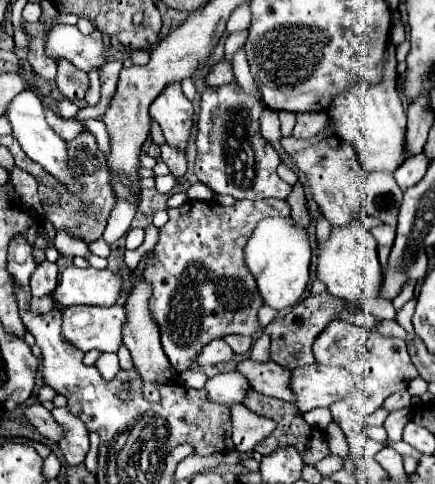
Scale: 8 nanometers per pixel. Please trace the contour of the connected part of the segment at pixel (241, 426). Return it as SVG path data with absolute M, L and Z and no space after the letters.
M243 404L233 406L231 416L233 416L233 442L235 442L235 448L239 452L253 450L277 426L273 420L261 418L259 414L253 414Z

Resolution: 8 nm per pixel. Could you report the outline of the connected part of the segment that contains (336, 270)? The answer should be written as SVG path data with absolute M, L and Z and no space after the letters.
M353 218L353 222L345 226L331 228L329 238L325 242L317 242L317 280L325 282L327 292L337 298L343 298L345 302L359 302L361 308L371 316L395 320L397 312L393 304L377 298L381 278L383 274L377 260L377 242L359 218Z

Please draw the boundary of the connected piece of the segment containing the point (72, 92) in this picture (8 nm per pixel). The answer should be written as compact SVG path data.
M61 60L59 64L57 64L57 86L59 86L59 90L61 90L61 94L65 96L65 98L69 98L71 102L75 102L75 100L85 100L85 94L87 94L87 90L89 90L89 78L87 78L87 74L85 72L81 72L81 70L77 70L71 62L67 62L67 60Z

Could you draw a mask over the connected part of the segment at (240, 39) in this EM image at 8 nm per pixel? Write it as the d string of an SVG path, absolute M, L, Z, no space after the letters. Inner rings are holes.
M245 30L245 32L239 32L239 34L231 34L231 36L227 36L227 40L225 40L225 60L227 60L229 64L233 62L235 52L243 48L245 38L247 38L247 30Z

